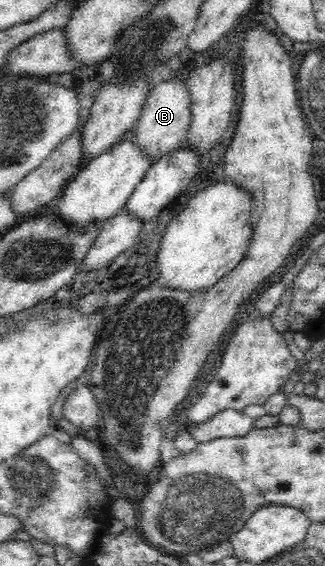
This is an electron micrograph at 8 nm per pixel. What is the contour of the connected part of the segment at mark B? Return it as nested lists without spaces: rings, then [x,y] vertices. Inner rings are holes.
[[[174,77],[161,81],[153,87],[133,127],[135,144],[139,145],[142,153],[146,153],[148,157],[160,158],[186,143],[191,123],[190,103],[190,91],[185,79]]]

